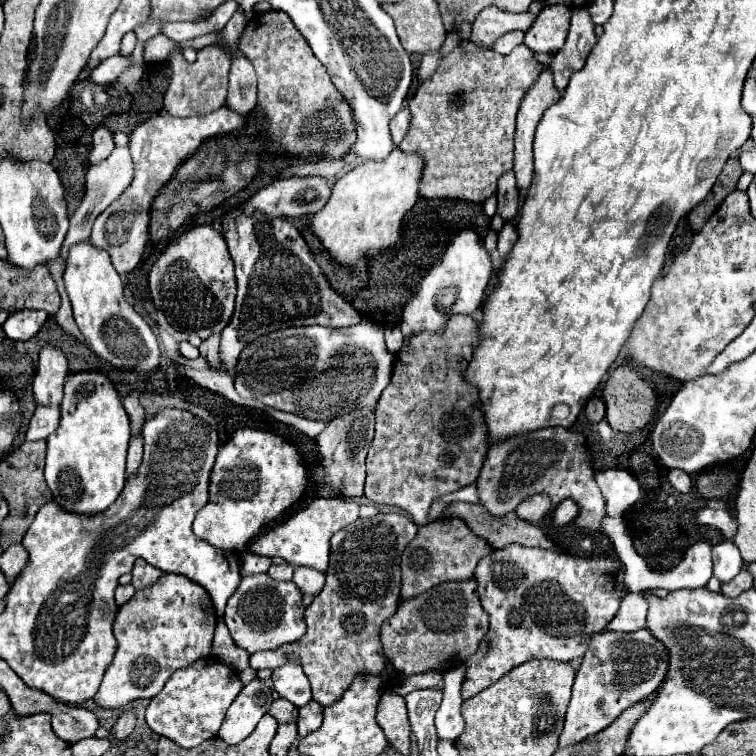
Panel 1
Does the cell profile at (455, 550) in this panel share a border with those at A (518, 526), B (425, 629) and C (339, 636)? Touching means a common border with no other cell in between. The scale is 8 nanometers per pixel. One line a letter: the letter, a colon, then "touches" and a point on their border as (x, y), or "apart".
A: touches (470, 530)
B: touches (436, 585)
C: touches (400, 561)

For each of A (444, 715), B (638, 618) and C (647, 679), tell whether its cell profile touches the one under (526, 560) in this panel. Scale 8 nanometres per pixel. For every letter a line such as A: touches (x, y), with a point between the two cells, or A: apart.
A: touches (463, 682)
B: touches (618, 609)
C: touches (588, 643)

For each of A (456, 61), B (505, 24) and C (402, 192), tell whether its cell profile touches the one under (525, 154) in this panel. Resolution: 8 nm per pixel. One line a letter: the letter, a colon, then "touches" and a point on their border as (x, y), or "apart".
A: touches (516, 116)
B: apart
C: apart

